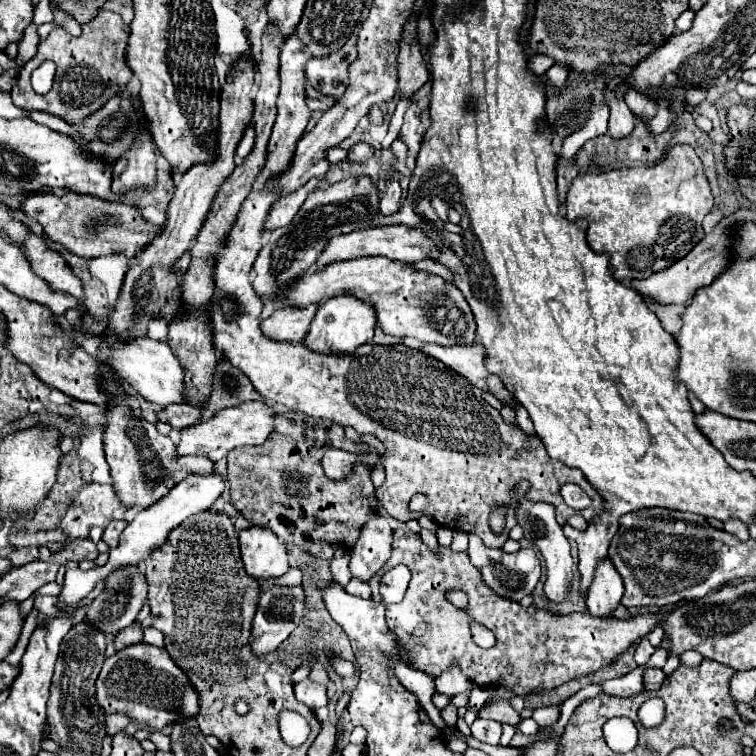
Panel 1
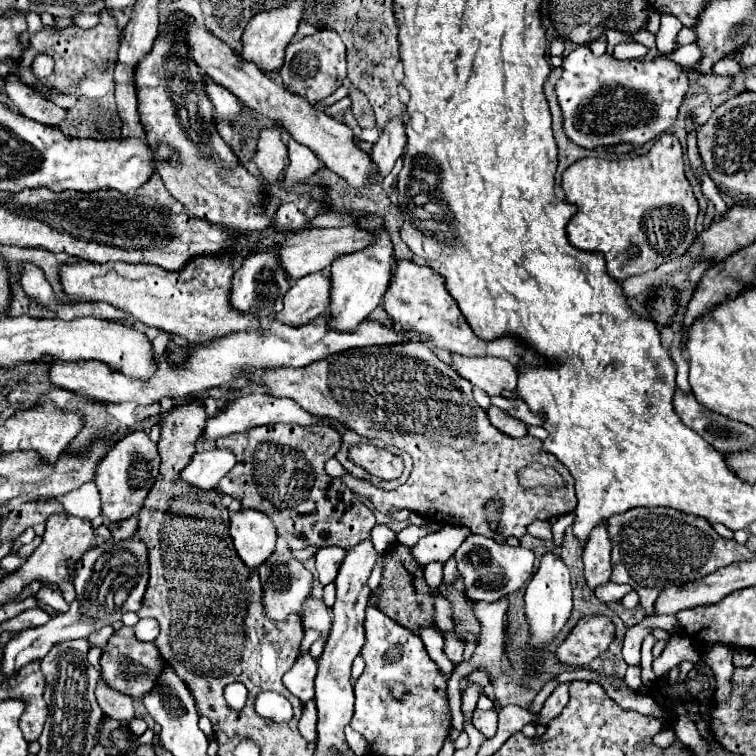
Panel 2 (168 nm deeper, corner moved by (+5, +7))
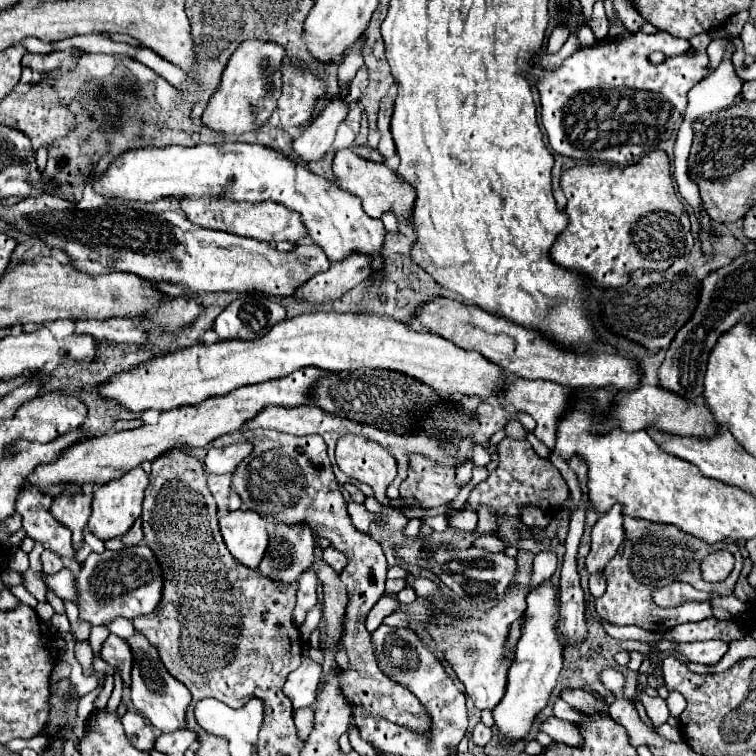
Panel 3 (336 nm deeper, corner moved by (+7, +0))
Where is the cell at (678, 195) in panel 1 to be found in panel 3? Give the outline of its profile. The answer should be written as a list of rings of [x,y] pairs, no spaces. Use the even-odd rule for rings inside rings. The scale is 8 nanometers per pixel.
[[[655,149],[641,161],[627,167],[607,163],[571,167],[561,175],[561,189],[567,197],[565,213],[569,217],[569,225],[553,243],[551,259],[559,267],[587,275],[603,287],[621,287],[623,283],[627,283],[627,275],[637,269],[665,271],[677,257],[687,255],[693,247],[689,215],[675,195],[665,151]]]

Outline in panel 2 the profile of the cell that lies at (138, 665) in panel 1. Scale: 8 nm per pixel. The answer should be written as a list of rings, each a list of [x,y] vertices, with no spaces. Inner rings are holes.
[[[123,626],[121,630],[117,630],[109,638],[109,642],[101,654],[101,680],[109,688],[123,692],[127,696],[139,698],[139,700],[143,696],[147,696],[149,692],[153,692],[155,682],[163,674],[165,668],[167,668],[165,660],[161,658],[161,652],[157,650],[157,646],[153,642],[137,640],[133,628],[129,628],[129,626]]]

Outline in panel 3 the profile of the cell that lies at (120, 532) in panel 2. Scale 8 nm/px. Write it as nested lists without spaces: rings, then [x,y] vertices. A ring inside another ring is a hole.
[[[137,519],[131,527],[131,531],[127,531],[127,535],[121,539],[125,545],[139,545],[143,541],[143,529],[141,529],[141,519]]]

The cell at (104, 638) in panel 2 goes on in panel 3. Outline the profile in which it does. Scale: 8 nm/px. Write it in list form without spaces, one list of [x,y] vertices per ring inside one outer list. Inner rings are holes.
[[[89,641],[75,645],[75,659],[83,667],[83,675],[91,675],[93,673],[93,651],[91,651]]]

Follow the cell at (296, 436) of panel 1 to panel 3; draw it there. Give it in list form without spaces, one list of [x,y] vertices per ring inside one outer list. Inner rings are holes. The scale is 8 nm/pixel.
[[[249,429],[249,431],[235,431],[221,435],[213,441],[215,447],[225,447],[231,443],[249,441],[253,443],[253,453],[239,463],[233,471],[231,489],[239,493],[243,499],[243,507],[259,513],[269,523],[309,523],[317,537],[327,537],[333,547],[345,553],[347,567],[345,567],[345,585],[349,595],[345,625],[343,625],[343,649],[349,657],[349,667],[339,671],[339,683],[343,695],[353,707],[363,707],[365,713],[373,717],[383,717],[391,723],[407,727],[419,735],[431,733],[431,717],[427,709],[407,691],[403,685],[389,679],[375,661],[371,635],[367,633],[363,621],[371,607],[381,599],[385,593],[385,575],[387,575],[387,561],[383,555],[381,545],[371,539],[369,535],[357,531],[351,525],[347,515],[347,503],[339,491],[339,483],[333,475],[327,445],[319,435],[295,437],[285,435],[271,429]]]

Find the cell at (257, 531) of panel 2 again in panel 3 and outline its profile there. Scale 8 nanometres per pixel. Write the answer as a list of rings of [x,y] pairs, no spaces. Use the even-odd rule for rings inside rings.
[[[251,509],[231,511],[219,519],[219,529],[229,553],[243,565],[255,569],[267,549],[265,521]]]

